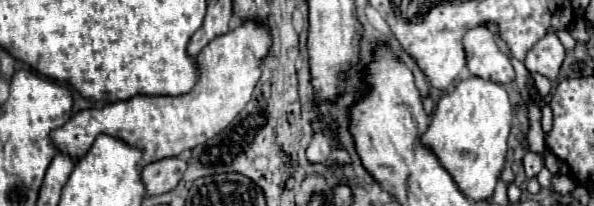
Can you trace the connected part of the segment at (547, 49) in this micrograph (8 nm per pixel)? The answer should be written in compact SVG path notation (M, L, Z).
M546 35L530 49L524 65L528 71L540 73L550 81L556 81L562 61L564 61L564 47L560 39L556 35Z

